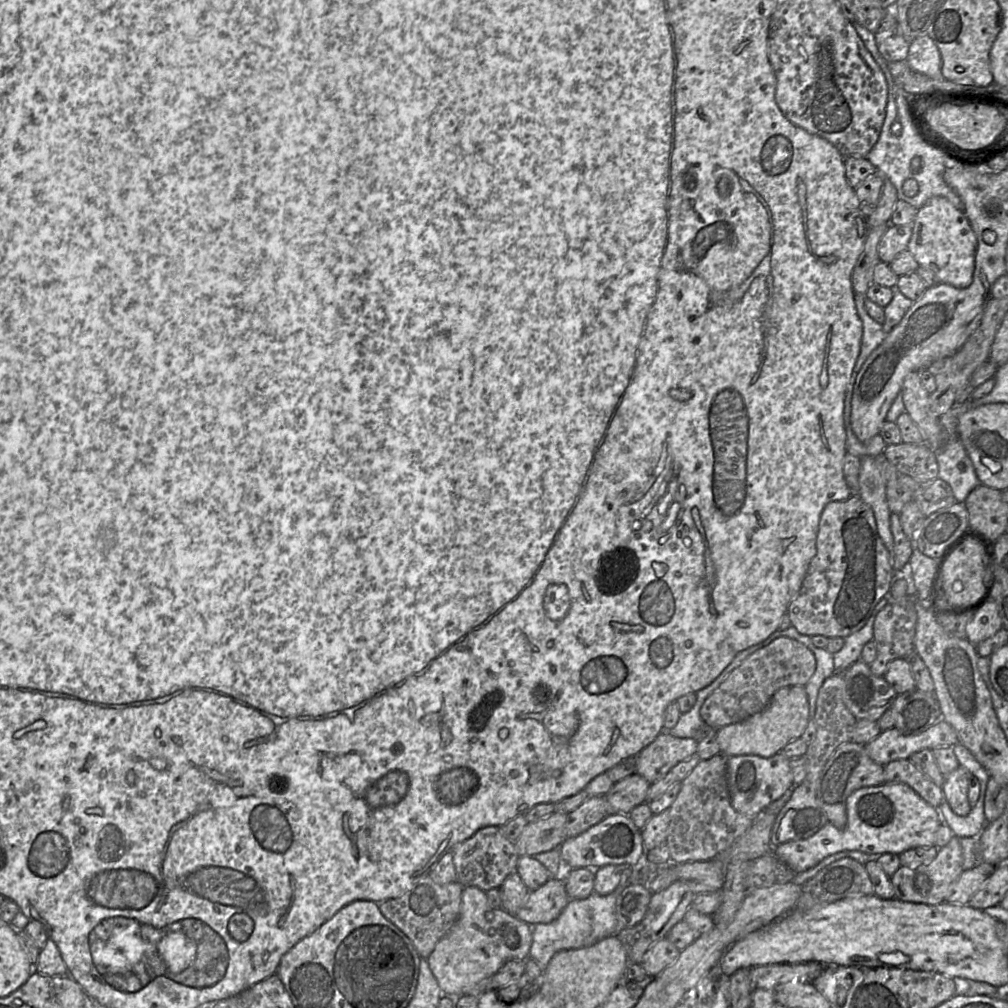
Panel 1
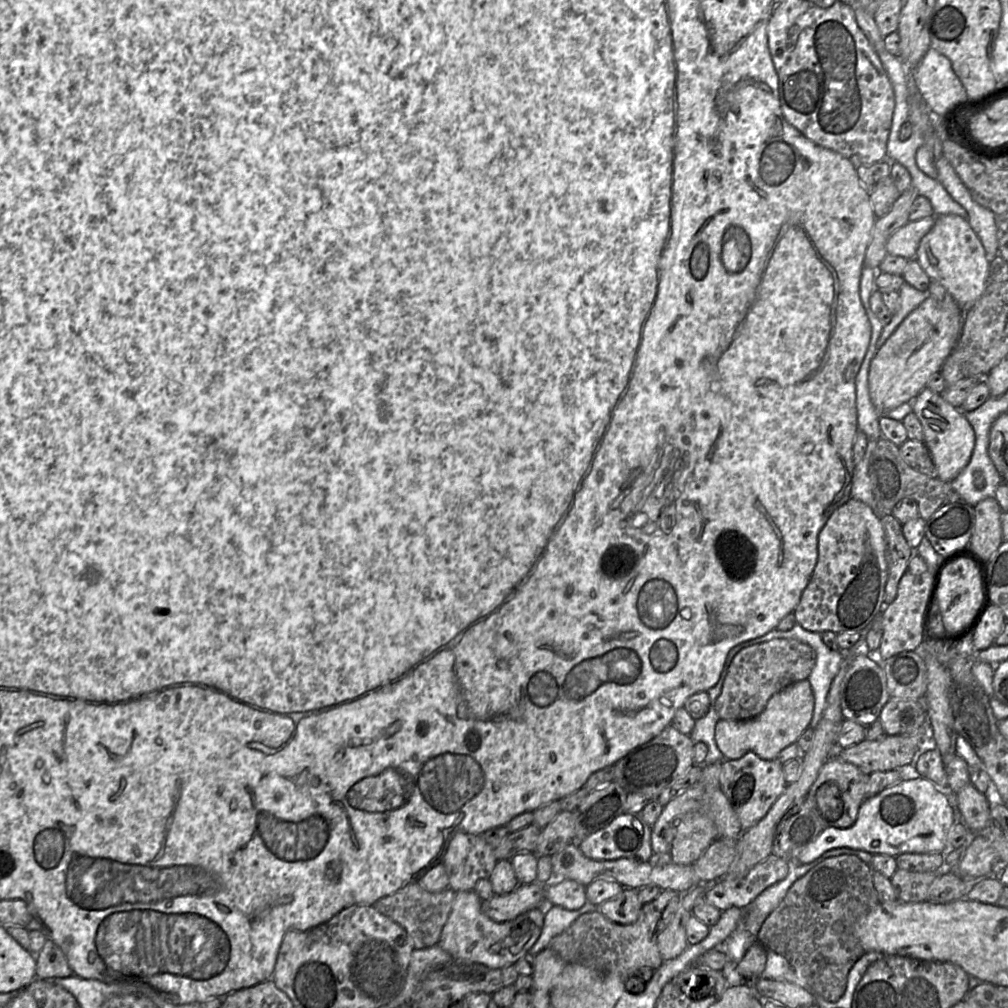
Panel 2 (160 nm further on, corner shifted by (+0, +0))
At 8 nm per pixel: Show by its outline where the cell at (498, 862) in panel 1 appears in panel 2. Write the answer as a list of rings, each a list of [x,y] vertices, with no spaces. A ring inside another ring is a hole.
[[[457,832],[451,837],[442,859],[449,877],[449,888],[455,892],[473,890],[478,880],[491,876],[497,862],[494,849],[482,836],[465,832]]]

